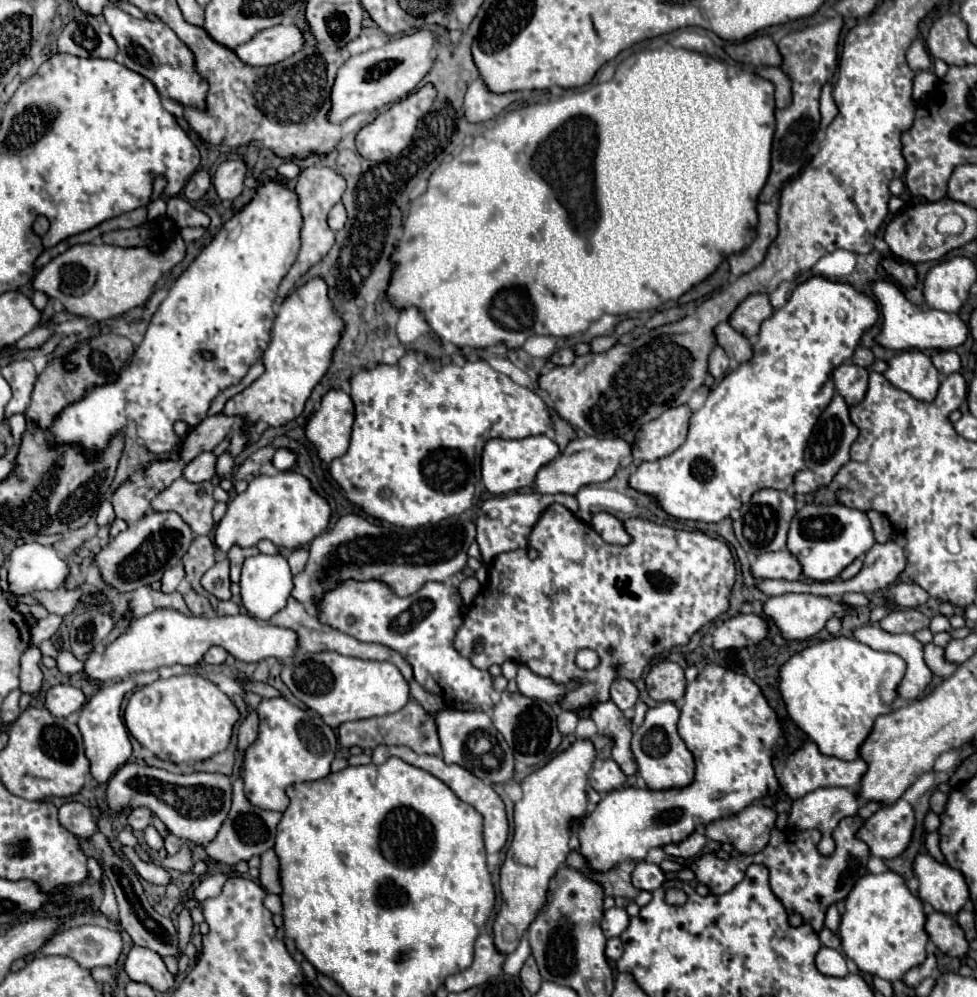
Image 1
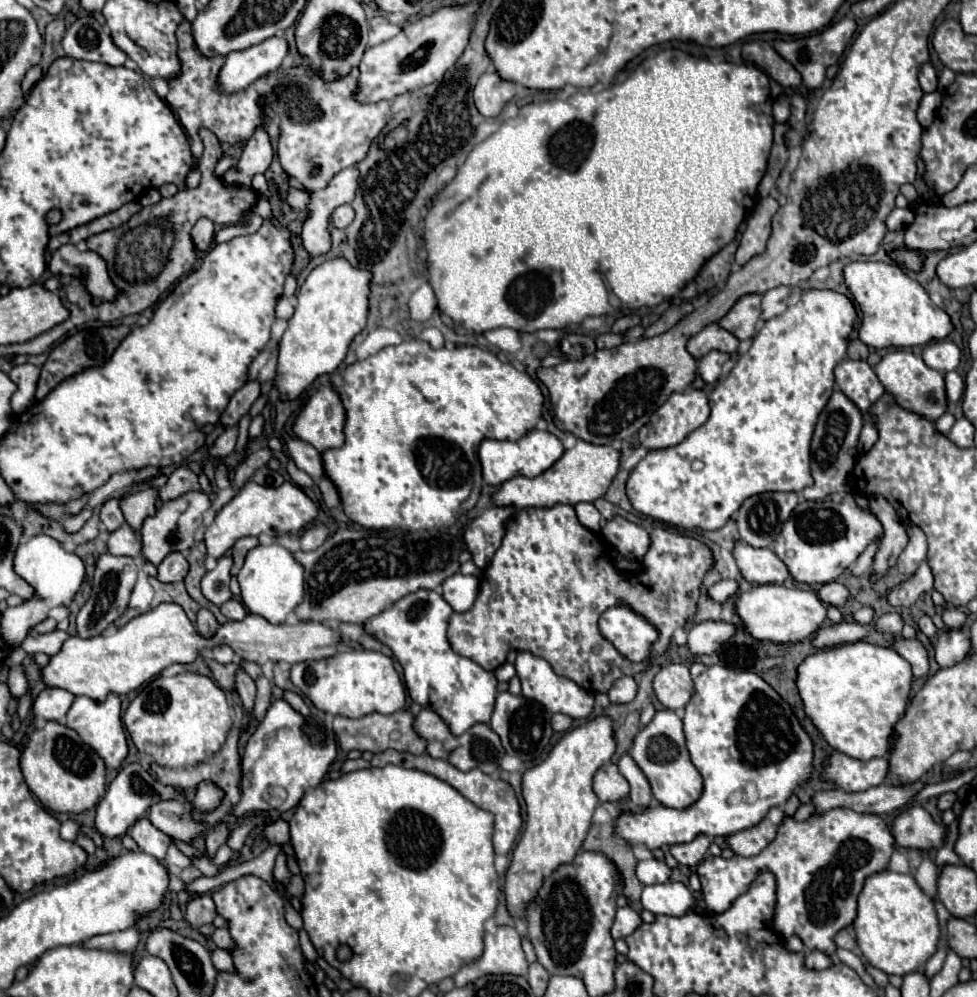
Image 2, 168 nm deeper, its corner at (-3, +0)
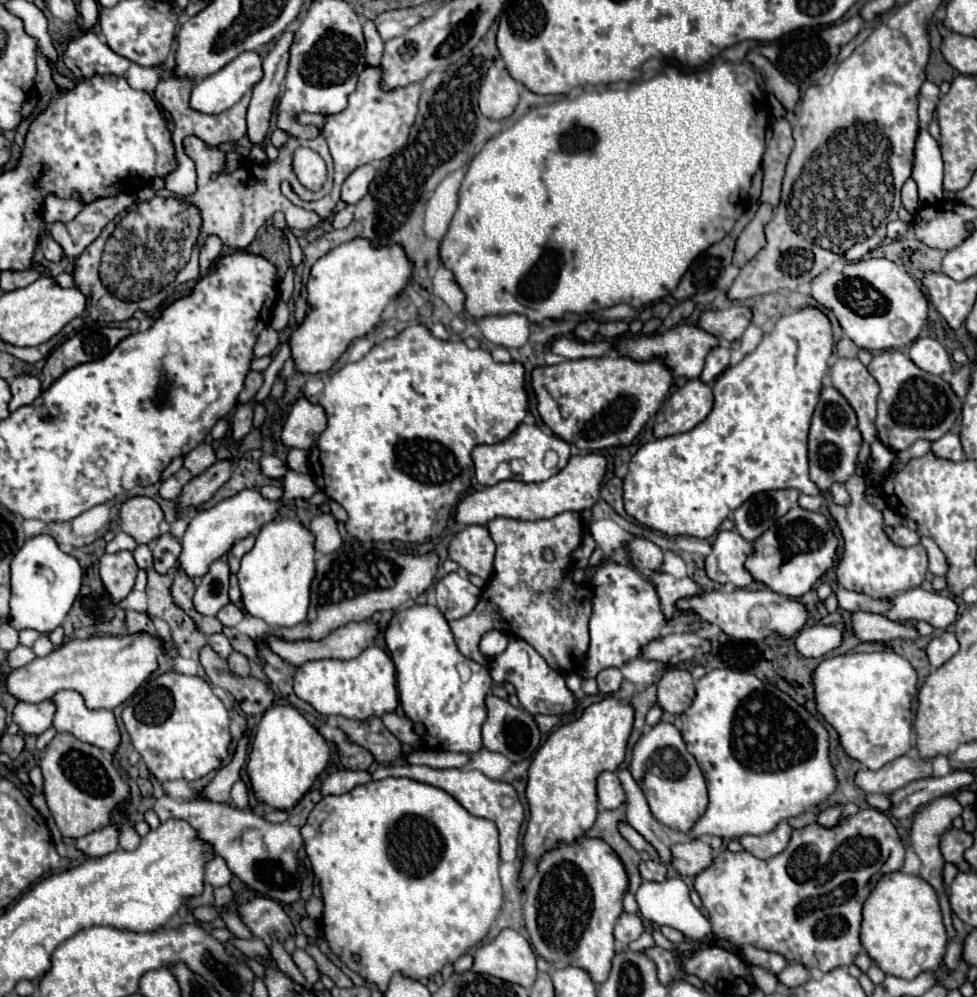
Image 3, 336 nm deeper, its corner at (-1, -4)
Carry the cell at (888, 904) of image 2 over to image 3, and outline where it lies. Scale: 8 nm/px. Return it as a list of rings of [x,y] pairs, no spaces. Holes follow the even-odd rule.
[[[892,872],[878,880],[864,902],[864,920],[860,940],[870,958],[890,976],[912,980],[922,972],[948,974],[944,966],[946,928],[936,890],[920,876]]]

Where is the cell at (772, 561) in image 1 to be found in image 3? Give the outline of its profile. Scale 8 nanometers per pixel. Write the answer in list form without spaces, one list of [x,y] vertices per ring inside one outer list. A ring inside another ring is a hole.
[[[718,532],[712,554],[706,556],[704,568],[710,580],[718,584],[734,584],[744,588],[754,582],[754,578],[744,568],[746,556],[752,552],[752,546],[736,532]]]

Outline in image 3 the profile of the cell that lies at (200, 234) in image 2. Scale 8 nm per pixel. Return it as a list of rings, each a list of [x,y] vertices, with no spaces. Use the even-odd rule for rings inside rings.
[[[210,236],[204,244],[204,248],[200,250],[200,274],[202,276],[206,276],[212,270],[212,266],[220,258],[220,254],[222,254],[222,240],[218,236]]]

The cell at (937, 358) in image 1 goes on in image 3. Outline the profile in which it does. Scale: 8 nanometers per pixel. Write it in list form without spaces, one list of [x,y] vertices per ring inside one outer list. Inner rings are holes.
[[[918,338],[910,346],[910,354],[908,356],[924,372],[938,374],[938,376],[946,374],[946,372],[952,372],[948,350],[934,338]]]

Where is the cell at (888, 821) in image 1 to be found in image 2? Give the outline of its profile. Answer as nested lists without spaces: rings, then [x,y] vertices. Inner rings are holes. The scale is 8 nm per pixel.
[[[922,806],[904,808],[890,824],[896,846],[900,848],[940,848],[944,842],[944,826],[936,824]]]

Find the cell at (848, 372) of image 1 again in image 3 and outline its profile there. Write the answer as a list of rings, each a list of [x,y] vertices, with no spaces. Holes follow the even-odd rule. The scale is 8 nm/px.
[[[838,358],[830,370],[830,378],[834,388],[850,402],[850,406],[858,414],[858,428],[864,438],[858,462],[866,462],[870,458],[868,446],[876,440],[874,418],[878,384],[876,380],[872,380],[870,372],[858,358]]]

